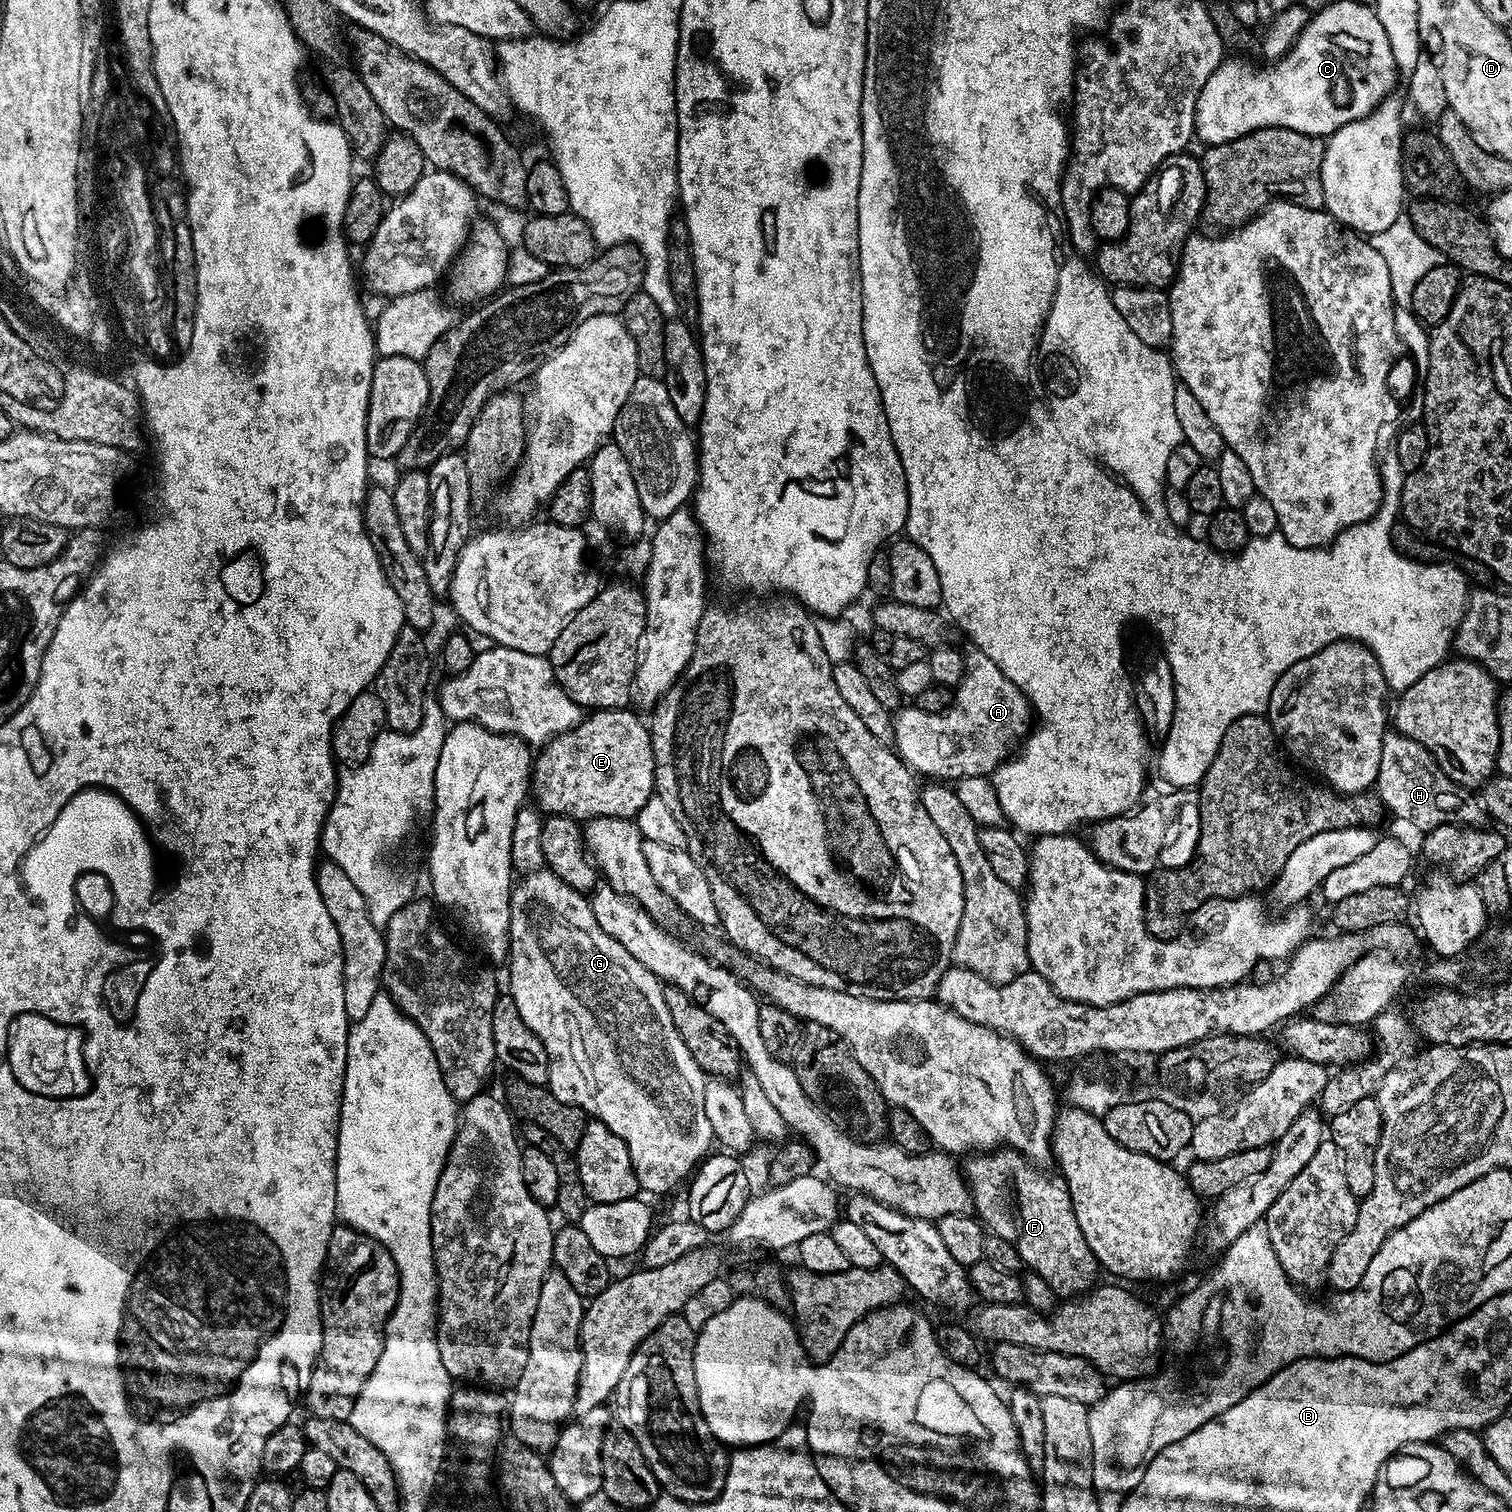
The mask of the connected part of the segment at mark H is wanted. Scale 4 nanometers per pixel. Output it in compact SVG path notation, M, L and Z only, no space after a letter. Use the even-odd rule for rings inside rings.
M1395 730L1384 733L1379 774L1374 788L1382 806L1389 813L1394 812L1422 834L1444 825L1479 827L1486 818L1484 807L1473 791L1447 778L1437 760L1421 743Z

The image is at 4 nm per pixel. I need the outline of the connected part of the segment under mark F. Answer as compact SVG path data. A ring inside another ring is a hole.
M1007 1146L989 1151L987 1154L973 1155L972 1158L968 1168L966 1164L966 1179L968 1187L972 1190L974 1208L979 1219L993 1233L1012 1243L1023 1260L1023 1267L1046 1278L1046 1282L1050 1282L1050 1286L1057 1294L1064 1292L1072 1292L1068 1294L1087 1293L1097 1283L1098 1263L1095 1254L1092 1253L1086 1242L1082 1226L1078 1224L1078 1218L1074 1212L1072 1199L1063 1175L1051 1176L1050 1173L1043 1172L1040 1169L1043 1167L1037 1166L1029 1160L1023 1152L1017 1152L1015 1148Z

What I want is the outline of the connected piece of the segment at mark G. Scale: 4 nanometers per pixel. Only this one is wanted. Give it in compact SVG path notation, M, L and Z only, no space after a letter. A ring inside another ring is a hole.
M547 870L527 873L515 881L507 964L507 995L514 998L522 1022L538 1036L548 1055L547 1087L560 1090L564 1076L584 1079L576 1088L575 1103L626 1142L634 1174L645 1193L668 1192L679 1180L686 1180L714 1148L704 1101L706 1075L674 1028L661 981L598 926L585 893L566 886L562 878Z

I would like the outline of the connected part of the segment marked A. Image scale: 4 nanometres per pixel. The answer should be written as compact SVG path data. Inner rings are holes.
M971 651L963 653L966 666L964 676L955 686L952 705L945 712L926 714L915 706L904 706L894 716L896 726L894 748L900 759L912 769L913 773L921 777L933 776L930 778L936 782L957 782L971 776L991 777L996 767L1009 759L1018 742L1029 735L1034 724L1034 709L1027 694L1018 690L1018 686L1014 686L1014 682L1010 682L1010 678L1006 678L1006 674L1002 674L1002 670L998 670L996 663L986 658L984 652Z

